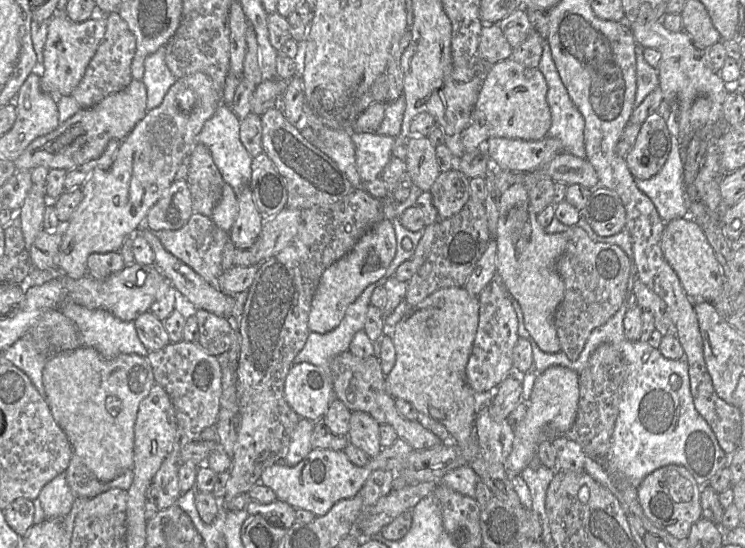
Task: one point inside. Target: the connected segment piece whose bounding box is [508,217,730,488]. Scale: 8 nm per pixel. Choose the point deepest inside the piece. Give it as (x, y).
(657, 424)

